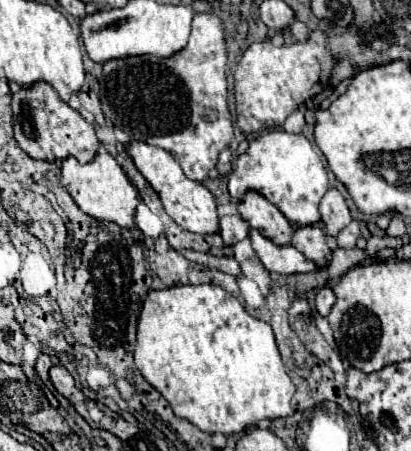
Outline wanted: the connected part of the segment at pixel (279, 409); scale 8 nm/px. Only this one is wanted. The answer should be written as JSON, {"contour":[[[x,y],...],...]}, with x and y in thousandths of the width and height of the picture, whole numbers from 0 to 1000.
{"contour":[[[426,632],[411,641],[367,641],[358,645],[358,659],[348,667],[348,690],[338,698],[338,721],[333,721],[333,769],[328,769],[328,809],[343,823],[343,831],[411,889],[421,916],[431,916],[431,925],[465,933],[470,942],[479,942],[489,956],[499,960],[543,960],[543,965],[572,965],[596,956],[596,947],[620,942],[635,929],[669,929],[669,925],[703,925],[713,916],[708,907],[708,880],[718,871],[718,854],[708,845],[708,836],[698,831],[674,761],[669,761],[669,743],[655,716],[611,703],[591,676],[547,641],[538,641],[533,632]]]}

